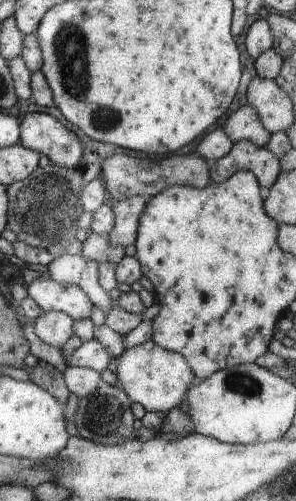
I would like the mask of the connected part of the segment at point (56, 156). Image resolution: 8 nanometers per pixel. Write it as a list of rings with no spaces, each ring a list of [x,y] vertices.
[[[27,112],[21,123],[21,144],[47,155],[50,163],[77,169],[83,145],[51,114]]]

